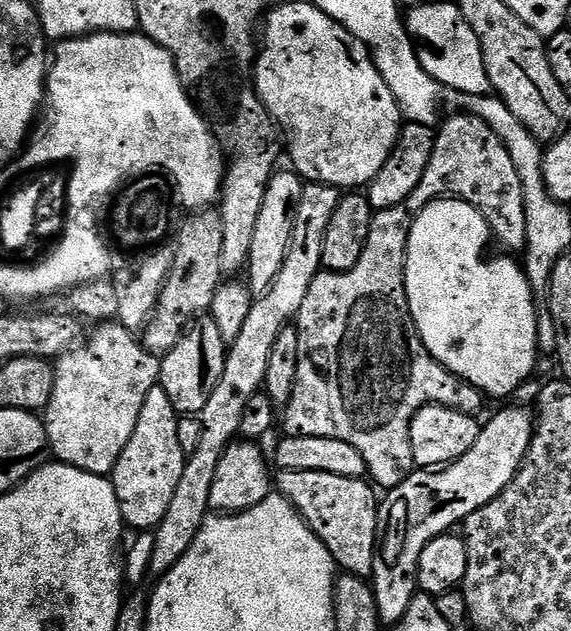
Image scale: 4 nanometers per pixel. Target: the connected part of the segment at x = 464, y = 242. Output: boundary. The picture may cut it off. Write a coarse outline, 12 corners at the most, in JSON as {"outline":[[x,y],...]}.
{"outline":[[454,199],[411,223],[429,352],[488,398],[535,369],[537,298]]}

